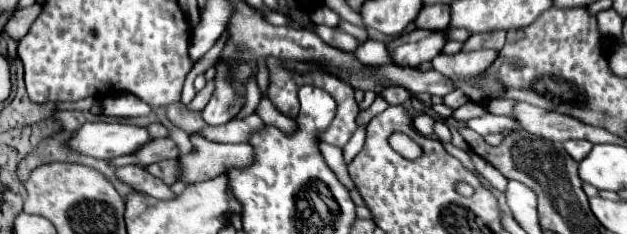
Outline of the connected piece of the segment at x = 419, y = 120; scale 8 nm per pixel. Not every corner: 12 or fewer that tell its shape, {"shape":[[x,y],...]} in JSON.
{"shape":[[430,114],[414,118],[416,130],[424,136],[434,134],[434,120]]}

